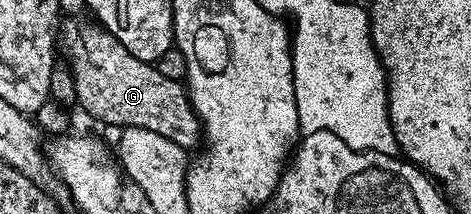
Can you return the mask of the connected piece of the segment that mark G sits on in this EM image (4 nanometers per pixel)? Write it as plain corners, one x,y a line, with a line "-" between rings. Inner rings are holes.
69,22
59,30
59,50
69,57
67,65
75,80
77,106
109,126
159,132
159,136
167,136
171,144
179,144
187,152
192,151
192,146
200,147
203,142
201,120
191,104
186,83
163,76
154,63
131,56
104,26
92,25

